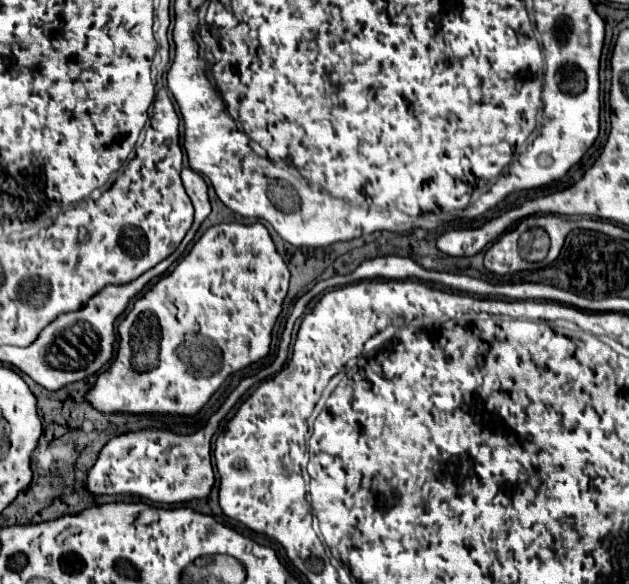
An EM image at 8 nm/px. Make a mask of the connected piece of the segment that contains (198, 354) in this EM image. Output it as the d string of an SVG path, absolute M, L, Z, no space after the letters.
M215 224L211 226L191 248L191 252L165 276L161 276L133 306L133 310L125 316L125 320L119 326L119 348L117 348L117 356L111 362L111 366L99 374L95 386L89 388L89 392L85 394L85 400L101 414L117 414L117 412L127 412L127 414L161 414L161 416L195 416L207 402L209 398L215 394L215 390L225 382L225 378L231 372L237 372L257 360L261 360L263 356L267 356L269 352L269 344L271 344L271 330L277 322L277 316L281 314L281 304L285 300L289 288L289 270L283 262L283 258L279 256L279 252L275 250L275 244L267 232L267 228L263 224Z

